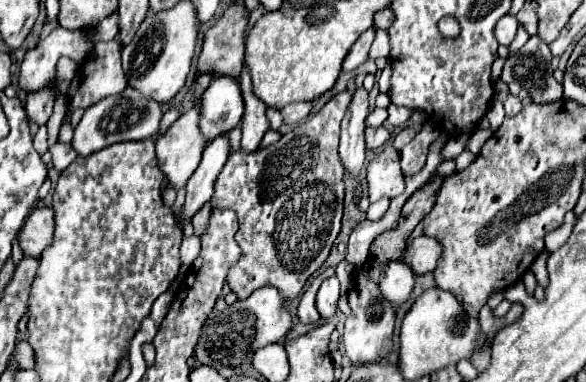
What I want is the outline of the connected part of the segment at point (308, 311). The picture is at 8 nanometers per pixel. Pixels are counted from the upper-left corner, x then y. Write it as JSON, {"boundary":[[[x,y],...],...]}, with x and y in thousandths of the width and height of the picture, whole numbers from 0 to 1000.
{"boundary":[[[570,699],[560,702],[553,715],[539,725],[539,730],[532,736],[532,746],[515,767],[512,798],[509,798],[509,835],[512,835],[515,846],[543,846],[543,840],[546,840],[546,819],[543,819],[543,809],[539,809],[539,762],[543,762],[543,751],[546,751],[553,730],[572,720],[572,715]]]}

